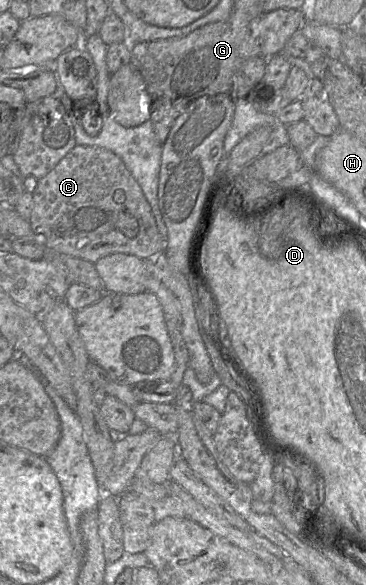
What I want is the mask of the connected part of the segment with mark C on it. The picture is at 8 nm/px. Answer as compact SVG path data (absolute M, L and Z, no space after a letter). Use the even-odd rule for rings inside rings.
M76 145L47 175L37 180L32 195L33 210L28 220L31 224L33 232L38 236L44 237L45 247L48 250L53 250L71 257L84 259L92 263L96 263L99 259L114 253L130 254L143 260L148 260L159 255L160 253L165 252L167 240L162 238L157 229L156 220L153 216L152 209L145 198L141 187L129 172L122 159L110 150L100 147Z

